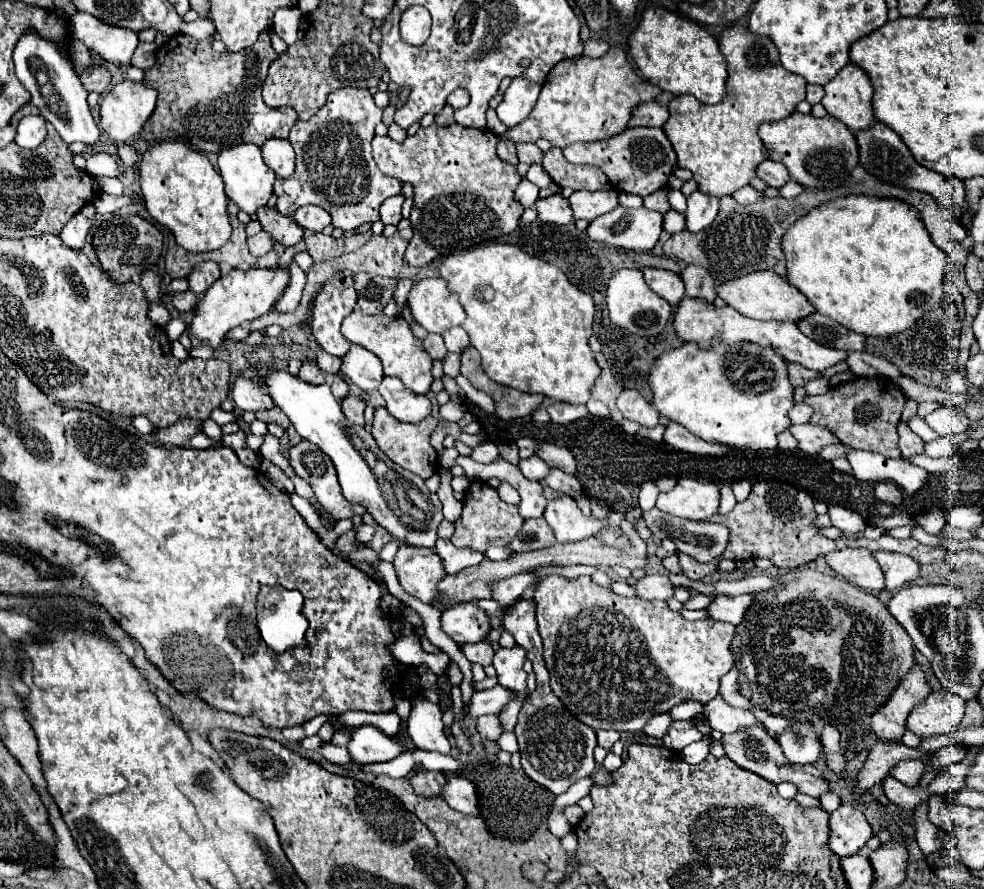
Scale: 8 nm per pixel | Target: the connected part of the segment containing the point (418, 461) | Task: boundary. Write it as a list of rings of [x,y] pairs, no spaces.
[[[384,407],[376,409],[376,415],[374,415],[374,423],[372,423],[372,437],[376,439],[378,447],[396,463],[400,465],[402,469],[406,471],[412,471],[416,473],[418,477],[422,479],[428,479],[430,475],[434,475],[438,469],[440,469],[440,463],[438,463],[438,453],[432,449],[430,445],[430,433],[436,429],[438,425],[438,419],[436,417],[426,417],[424,421],[420,423],[402,423],[402,421],[396,421]]]

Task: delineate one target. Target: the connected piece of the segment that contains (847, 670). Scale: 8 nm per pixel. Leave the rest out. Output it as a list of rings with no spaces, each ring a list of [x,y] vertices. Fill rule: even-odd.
[[[792,569],[774,579],[776,587],[752,593],[754,601],[732,639],[732,653],[738,659],[736,669],[740,671],[740,695],[770,715],[812,721],[816,727],[828,723],[838,727],[846,725],[850,719],[862,719],[876,713],[894,693],[902,677],[916,665],[914,645],[904,627],[890,615],[876,595],[840,577],[812,569]],[[852,635],[854,647],[846,647]]]

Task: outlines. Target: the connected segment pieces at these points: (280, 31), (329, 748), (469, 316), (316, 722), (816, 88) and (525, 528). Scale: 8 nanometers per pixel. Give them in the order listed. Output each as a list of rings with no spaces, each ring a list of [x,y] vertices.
[[[282,7],[274,15],[274,33],[282,37],[288,45],[292,45],[298,39],[298,27],[300,27],[302,11],[298,7]]]
[[[326,743],[322,749],[320,749],[320,753],[326,757],[326,759],[330,759],[330,761],[334,761],[334,763],[340,763],[340,765],[346,765],[346,763],[352,763],[352,759],[350,759],[350,751],[348,751],[348,747],[338,747],[338,745],[332,745],[332,743]]]
[[[493,242],[472,247],[462,255],[446,257],[438,271],[448,283],[448,289],[460,295],[460,303],[466,311],[462,329],[470,337],[470,345],[482,355],[482,369],[492,381],[526,393],[542,393],[564,403],[586,403],[590,399],[590,387],[600,375],[600,367],[588,347],[594,301],[588,293],[574,287],[558,267],[528,255],[516,245]]]
[[[318,715],[318,717],[314,717],[312,721],[308,721],[308,723],[304,723],[302,727],[304,727],[304,731],[306,731],[306,735],[316,735],[318,733],[318,729],[326,723],[330,719],[330,715]]]
[[[806,85],[806,101],[810,105],[820,103],[820,99],[824,97],[824,89],[820,85]]]
[[[540,517],[540,519],[524,521],[520,533],[510,543],[510,549],[516,553],[526,553],[526,551],[546,549],[552,545],[556,545],[556,537],[554,537],[550,525]]]

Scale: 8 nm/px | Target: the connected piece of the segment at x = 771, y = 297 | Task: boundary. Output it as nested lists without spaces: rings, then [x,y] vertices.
[[[756,271],[756,273],[742,275],[738,279],[718,285],[716,291],[718,291],[718,297],[722,297],[738,313],[742,313],[744,317],[750,317],[750,319],[758,319],[758,321],[798,323],[804,317],[814,313],[814,307],[808,303],[808,299],[794,285],[790,285],[786,279],[782,279],[780,275],[776,275],[772,271]]]

